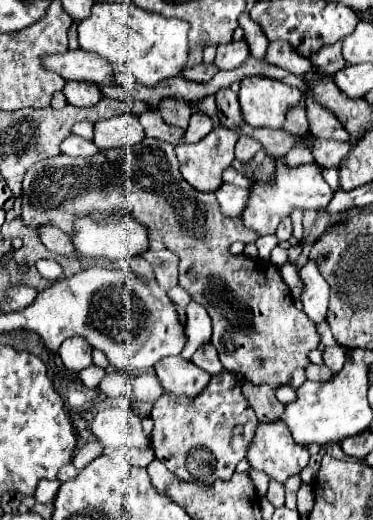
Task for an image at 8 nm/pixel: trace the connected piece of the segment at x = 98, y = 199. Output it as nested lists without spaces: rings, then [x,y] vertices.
[[[144,138],[142,142],[138,142],[136,146],[128,146],[128,148],[116,148],[116,150],[100,150],[98,154],[94,154],[92,158],[70,158],[70,156],[64,156],[64,154],[58,154],[58,156],[52,156],[52,158],[44,158],[40,162],[36,162],[24,176],[24,184],[22,184],[22,220],[24,224],[32,226],[32,228],[38,228],[42,224],[54,224],[58,226],[60,230],[64,232],[70,232],[72,230],[72,220],[76,216],[82,216],[82,214],[88,214],[88,212],[96,212],[96,214],[104,214],[104,212],[116,212],[116,210],[124,210],[124,212],[130,212],[134,218],[176,218],[176,228],[174,232],[178,232],[178,240],[176,240],[176,256],[180,258],[180,276],[178,276],[178,284],[192,296],[194,302],[200,302],[210,318],[212,318],[212,344],[216,346],[218,350],[218,356],[220,356],[220,362],[222,366],[228,370],[228,372],[240,372],[244,378],[248,378],[250,382],[254,384],[268,384],[270,388],[276,388],[276,386],[282,386],[282,384],[288,384],[288,386],[302,386],[306,382],[306,366],[310,364],[310,352],[314,348],[320,346],[320,334],[316,332],[316,324],[304,314],[300,312],[296,306],[294,306],[294,300],[290,296],[290,290],[288,286],[284,284],[282,276],[280,276],[280,270],[268,262],[262,262],[262,260],[252,260],[252,258],[246,258],[246,256],[232,256],[226,248],[228,244],[234,244],[234,242],[256,242],[256,234],[252,230],[244,230],[242,222],[238,218],[228,218],[220,212],[218,204],[216,204],[216,198],[214,194],[208,194],[208,192],[198,192],[198,190],[192,190],[192,186],[188,186],[188,182],[184,182],[182,174],[180,174],[180,166],[176,162],[176,154],[174,154],[174,146],[168,144],[168,142],[162,142],[162,140],[156,140],[156,138]]]

